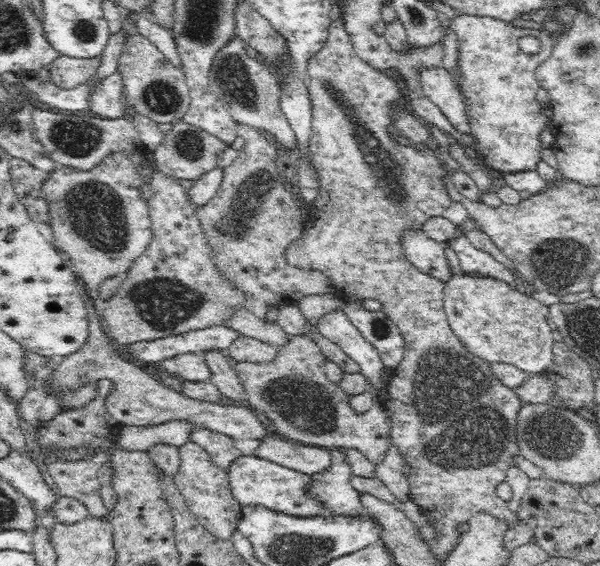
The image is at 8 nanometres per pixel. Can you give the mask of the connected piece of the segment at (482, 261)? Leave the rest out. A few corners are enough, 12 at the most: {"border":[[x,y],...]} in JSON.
{"border":[[465,235],[451,238],[465,272],[497,277],[518,291],[513,273]]}

